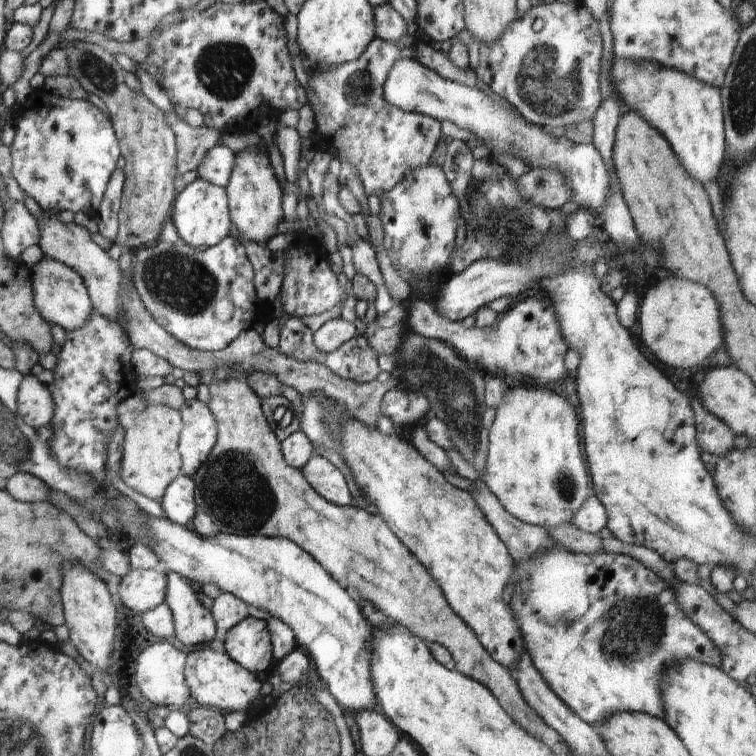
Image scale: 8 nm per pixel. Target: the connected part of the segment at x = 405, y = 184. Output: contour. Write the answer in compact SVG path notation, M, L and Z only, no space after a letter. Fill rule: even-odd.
M428 164L410 169L407 175L389 189L380 190L380 212L377 213L384 238L382 246L392 261L392 266L404 276L424 279L446 266L456 244L456 218L459 203L441 166Z

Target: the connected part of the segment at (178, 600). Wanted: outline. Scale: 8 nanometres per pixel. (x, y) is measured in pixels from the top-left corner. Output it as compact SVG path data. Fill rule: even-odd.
M167 572L165 603L173 614L175 636L182 644L204 644L215 639L217 626L211 610L198 601L196 585L178 573Z

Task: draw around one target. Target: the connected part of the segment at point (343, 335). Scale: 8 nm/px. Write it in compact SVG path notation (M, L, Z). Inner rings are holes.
M338 317L326 321L313 332L313 341L318 349L328 354L348 342L353 336L356 336L354 323Z

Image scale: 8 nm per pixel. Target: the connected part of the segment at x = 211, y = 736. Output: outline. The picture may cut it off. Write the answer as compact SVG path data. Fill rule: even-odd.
M194 704L186 710L190 721L189 734L194 738L200 738L202 742L214 745L225 734L225 716L218 710Z

